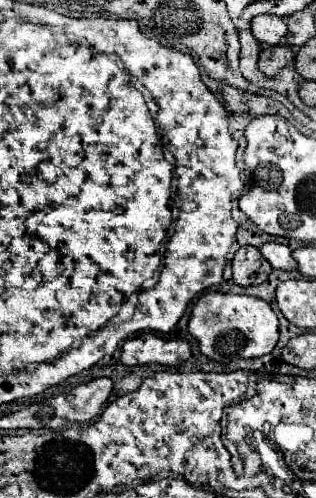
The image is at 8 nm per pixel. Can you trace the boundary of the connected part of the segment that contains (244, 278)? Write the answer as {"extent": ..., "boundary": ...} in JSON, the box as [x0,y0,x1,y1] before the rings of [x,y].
{"extent":[231,247,271,287],"boundary":[[[241,247],[231,261],[231,269],[235,283],[241,287],[259,285],[271,273],[269,261],[259,253],[257,247]]]}

